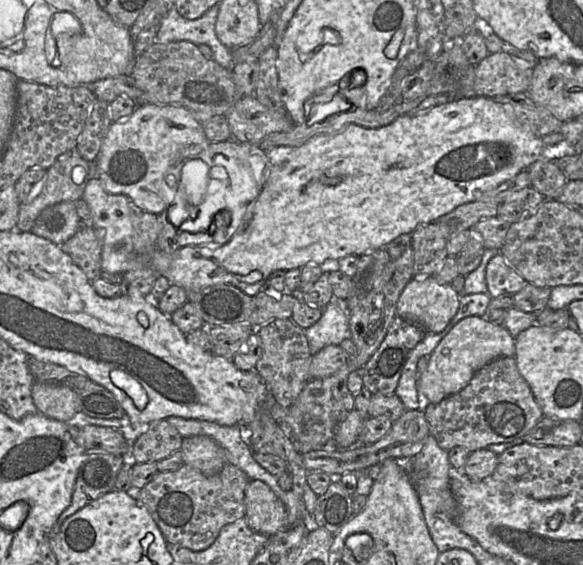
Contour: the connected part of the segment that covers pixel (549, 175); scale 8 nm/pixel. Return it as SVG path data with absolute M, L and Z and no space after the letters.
M538 159L524 170L528 170L532 186L540 191L545 199L557 199L567 183L563 171L551 160Z

